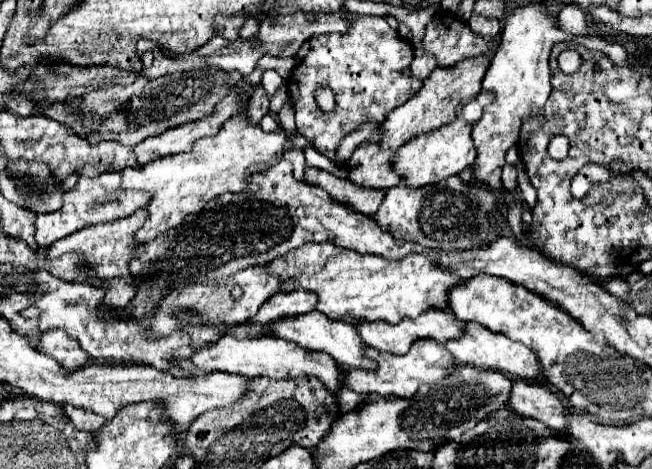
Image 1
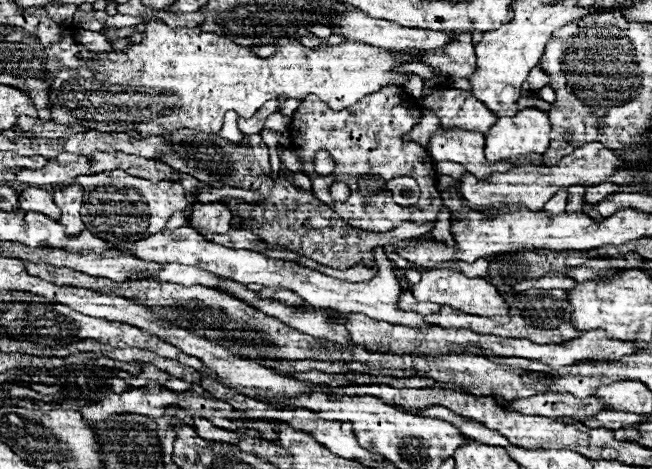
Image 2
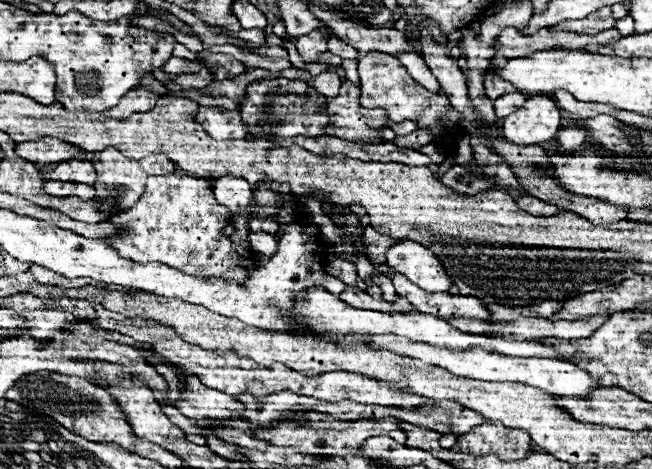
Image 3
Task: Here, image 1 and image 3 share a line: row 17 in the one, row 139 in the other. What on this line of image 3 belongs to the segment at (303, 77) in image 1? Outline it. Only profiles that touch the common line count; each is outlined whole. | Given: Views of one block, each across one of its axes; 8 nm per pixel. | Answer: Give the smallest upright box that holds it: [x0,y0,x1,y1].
[328,82,388,142]

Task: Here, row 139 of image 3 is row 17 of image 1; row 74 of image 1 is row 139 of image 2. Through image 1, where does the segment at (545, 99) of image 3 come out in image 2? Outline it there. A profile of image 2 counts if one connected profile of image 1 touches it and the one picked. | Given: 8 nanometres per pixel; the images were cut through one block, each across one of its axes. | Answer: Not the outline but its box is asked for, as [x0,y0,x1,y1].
[484,108,550,164]

